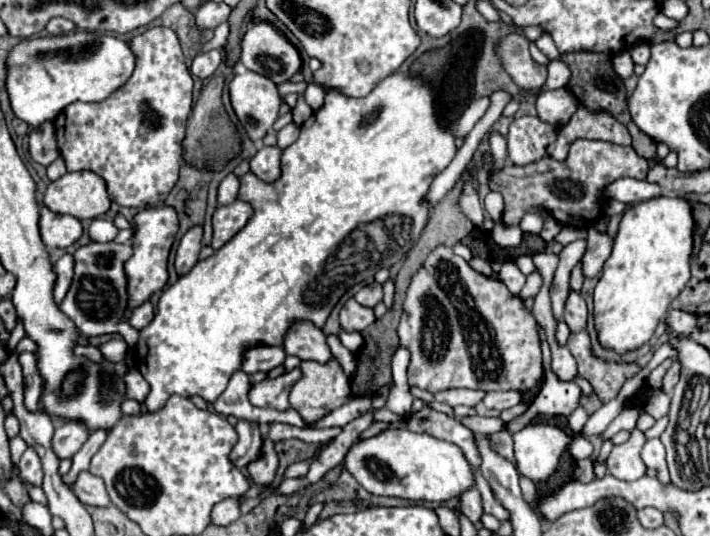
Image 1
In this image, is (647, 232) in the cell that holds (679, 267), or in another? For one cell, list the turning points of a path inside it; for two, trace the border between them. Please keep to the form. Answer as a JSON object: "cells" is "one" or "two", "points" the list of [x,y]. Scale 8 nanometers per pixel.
{"cells":"one","points":[[667,235]]}

